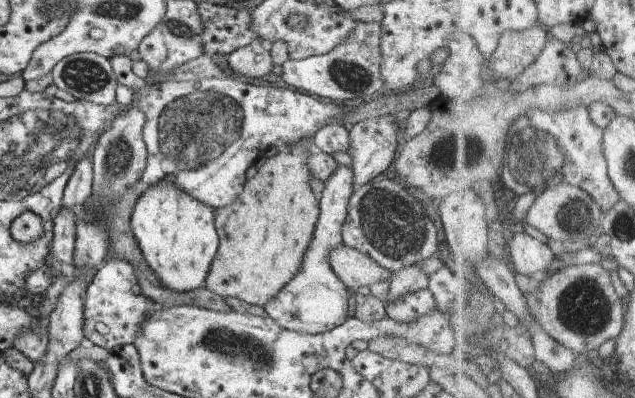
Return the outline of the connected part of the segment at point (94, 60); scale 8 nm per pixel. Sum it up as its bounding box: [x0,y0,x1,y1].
[52,53,117,105]

